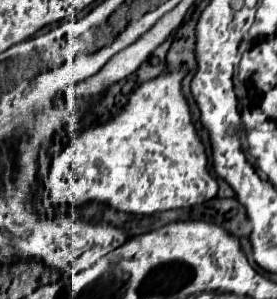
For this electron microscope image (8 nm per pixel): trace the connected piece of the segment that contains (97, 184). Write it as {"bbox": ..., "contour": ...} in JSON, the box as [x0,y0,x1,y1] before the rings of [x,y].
{"bbox":[41,69,218,218],"contour":[[[184,69],[162,73],[160,77],[142,83],[128,99],[124,111],[106,125],[92,127],[74,139],[58,157],[52,157],[48,179],[41,185],[46,191],[46,215],[52,218],[60,203],[70,203],[76,211],[86,201],[108,203],[110,207],[134,215],[154,215],[168,209],[192,207],[212,199],[218,191],[216,179],[208,171],[204,145],[192,125],[188,103],[180,83]]]}

